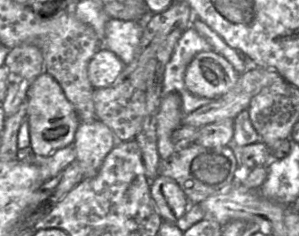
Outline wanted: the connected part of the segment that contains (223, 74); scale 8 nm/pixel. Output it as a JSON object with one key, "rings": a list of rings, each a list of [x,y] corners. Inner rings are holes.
{"rings":[[[202,51],[188,65],[184,83],[190,93],[214,100],[230,91],[240,74],[215,51]]]}

